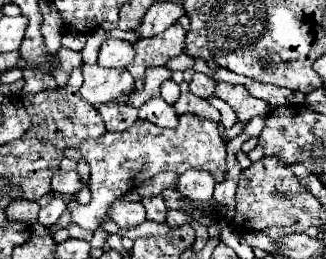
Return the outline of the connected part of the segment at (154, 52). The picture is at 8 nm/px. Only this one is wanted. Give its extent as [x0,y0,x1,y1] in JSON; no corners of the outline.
[126,23,186,89]

